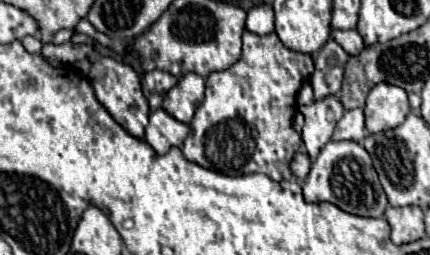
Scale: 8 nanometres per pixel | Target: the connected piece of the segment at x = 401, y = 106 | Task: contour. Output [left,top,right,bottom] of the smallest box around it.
[364,82,410,134]

